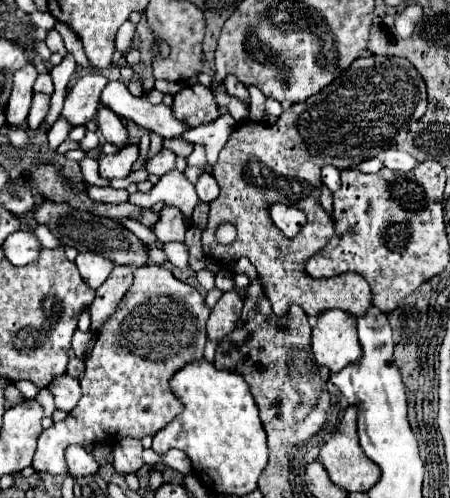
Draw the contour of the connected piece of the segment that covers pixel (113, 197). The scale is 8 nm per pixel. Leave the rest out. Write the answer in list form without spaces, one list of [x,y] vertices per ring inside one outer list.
[[[86,184],[86,192],[92,200],[96,202],[108,202],[108,204],[118,204],[118,202],[126,202],[128,200],[128,190],[114,190],[110,186],[92,186],[92,184]]]

